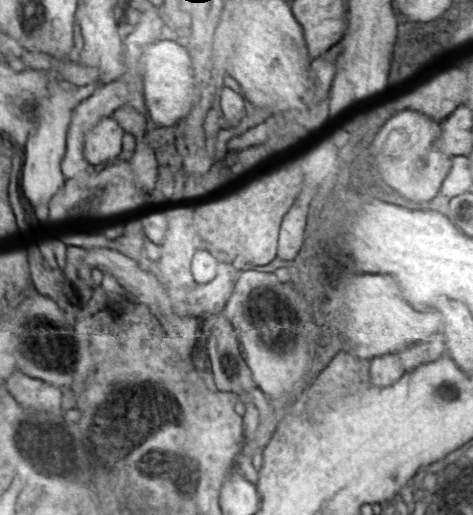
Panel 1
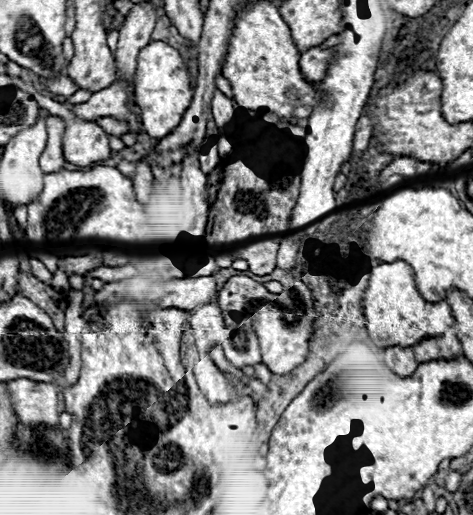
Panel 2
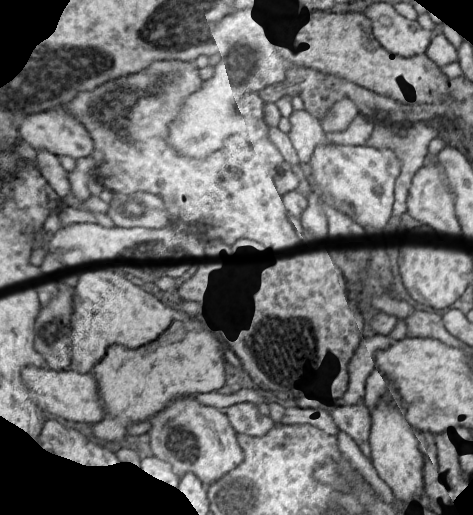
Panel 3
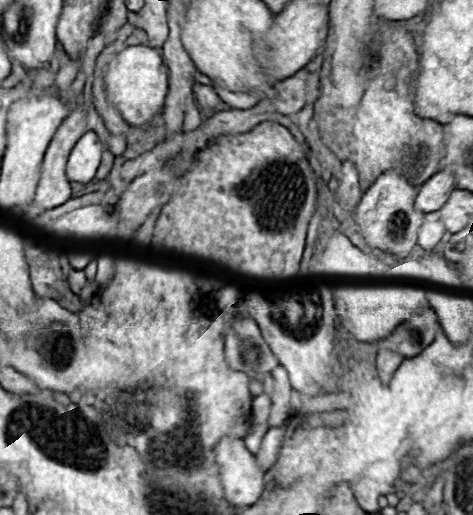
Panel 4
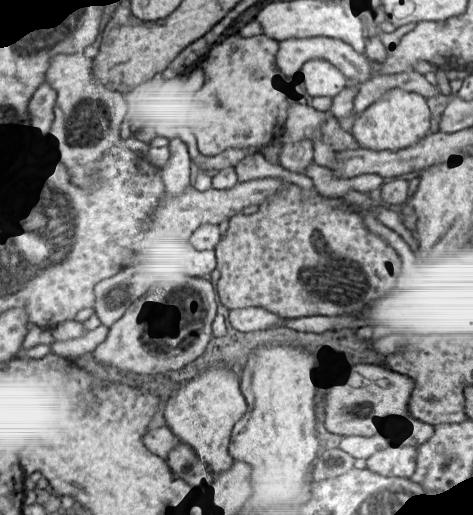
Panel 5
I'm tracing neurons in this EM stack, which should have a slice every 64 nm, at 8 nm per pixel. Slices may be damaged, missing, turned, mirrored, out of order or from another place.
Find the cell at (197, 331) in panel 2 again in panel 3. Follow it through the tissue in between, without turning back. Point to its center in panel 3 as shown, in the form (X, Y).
(143, 209)

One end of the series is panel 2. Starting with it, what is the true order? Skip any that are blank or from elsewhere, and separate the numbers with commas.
2, 1, 5, 4, 3

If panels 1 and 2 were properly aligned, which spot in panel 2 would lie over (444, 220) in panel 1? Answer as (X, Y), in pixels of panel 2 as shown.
(447, 197)

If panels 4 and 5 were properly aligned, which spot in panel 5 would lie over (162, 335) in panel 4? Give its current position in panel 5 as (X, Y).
(128, 230)

